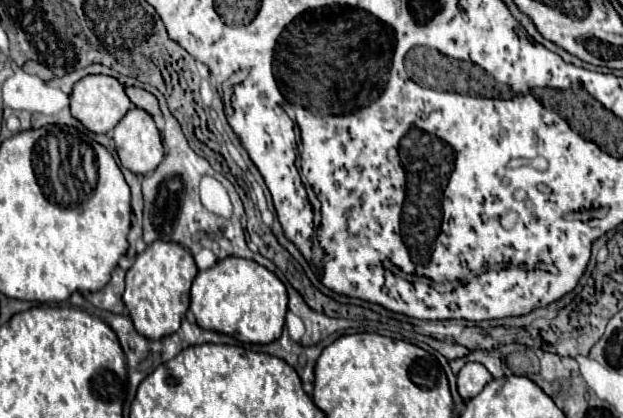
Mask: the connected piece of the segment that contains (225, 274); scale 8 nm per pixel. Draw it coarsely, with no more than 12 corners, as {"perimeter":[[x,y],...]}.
{"perimeter":[[256,261],[198,271],[190,309],[202,329],[266,345],[288,293]]}

